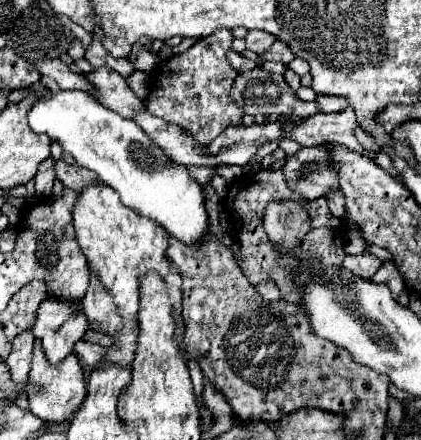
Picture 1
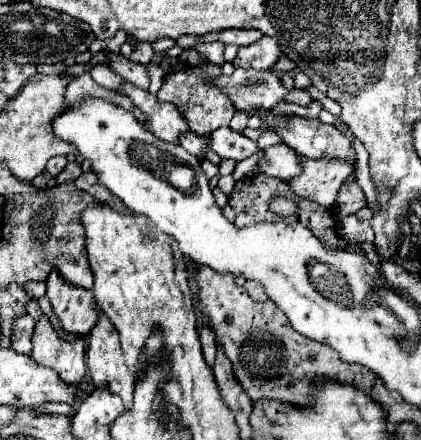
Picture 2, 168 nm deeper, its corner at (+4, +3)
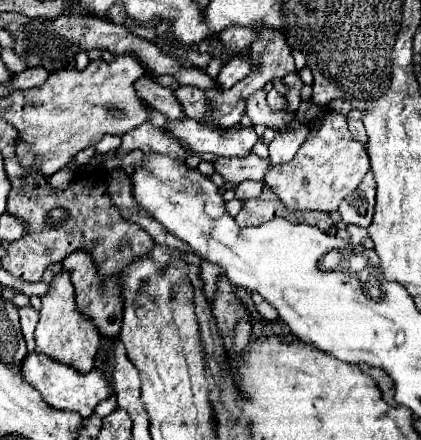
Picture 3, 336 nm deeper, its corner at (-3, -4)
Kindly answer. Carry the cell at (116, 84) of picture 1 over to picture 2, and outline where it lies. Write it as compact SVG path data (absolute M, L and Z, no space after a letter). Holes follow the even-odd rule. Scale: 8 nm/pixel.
M123 83L119 87L119 93L127 95L133 101L133 105L145 113L143 129L149 129L159 139L177 143L177 137L189 129L173 103L161 103L155 99L153 93L129 83Z

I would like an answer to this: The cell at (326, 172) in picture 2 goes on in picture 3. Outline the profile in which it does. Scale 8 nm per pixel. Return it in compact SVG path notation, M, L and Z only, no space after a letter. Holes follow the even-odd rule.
M328 114L322 118L318 130L310 130L306 142L290 164L270 168L264 182L276 192L286 208L292 210L320 210L334 212L340 202L356 190L364 174L370 170L366 148L354 140L348 130L344 114Z

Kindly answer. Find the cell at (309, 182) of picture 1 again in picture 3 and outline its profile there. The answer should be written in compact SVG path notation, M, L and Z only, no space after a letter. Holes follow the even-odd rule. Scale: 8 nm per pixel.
M250 154L248 158L216 158L212 164L214 170L232 186L238 186L244 180L264 182L268 168L272 168L268 160L262 160L256 154Z

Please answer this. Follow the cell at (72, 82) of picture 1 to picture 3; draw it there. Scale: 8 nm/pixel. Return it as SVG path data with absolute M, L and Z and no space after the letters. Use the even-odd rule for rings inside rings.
M150 122L126 132L122 136L122 146L120 146L118 154L124 156L124 154L128 154L136 148L140 148L144 152L144 156L148 156L148 152L160 152L160 154L168 154L176 160L186 160L188 158L188 154L184 152L184 148L178 140L168 138L166 132L154 128Z

